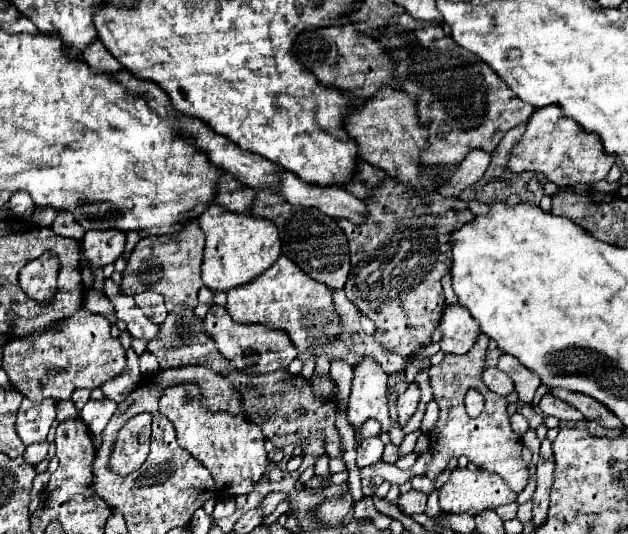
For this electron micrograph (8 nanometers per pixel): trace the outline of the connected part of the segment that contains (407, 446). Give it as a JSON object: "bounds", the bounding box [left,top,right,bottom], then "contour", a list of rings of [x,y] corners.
{"bounds":[399,431,421,457],"contour":[[[413,431],[413,433],[409,433],[409,435],[405,435],[405,439],[401,441],[401,445],[399,445],[399,457],[405,457],[407,453],[411,453],[413,451],[413,447],[415,447],[415,443],[417,443],[417,437],[421,435],[421,431]]]}

